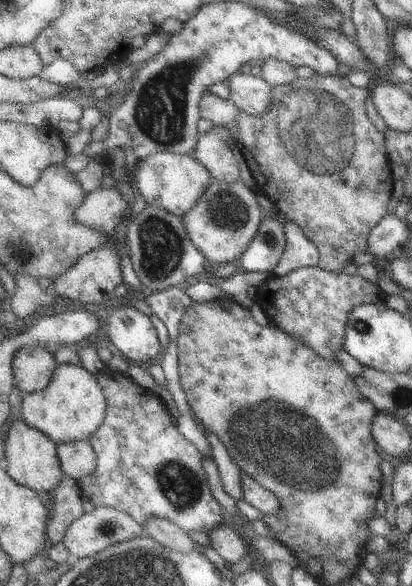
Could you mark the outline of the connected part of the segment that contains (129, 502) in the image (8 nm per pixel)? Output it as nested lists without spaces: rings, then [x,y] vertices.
[[[106,367],[106,369],[97,372],[94,375],[97,380],[98,386],[102,389],[103,395],[105,396],[105,419],[102,426],[92,435],[90,443],[94,449],[95,455],[97,456],[97,467],[93,475],[88,475],[82,477],[79,480],[79,487],[82,491],[84,500],[89,500],[96,507],[109,506],[118,510],[123,510],[125,513],[128,513],[140,526],[144,525],[153,518],[161,518],[167,521],[170,521],[172,524],[178,525],[183,531],[203,531],[207,535],[211,532],[214,532],[218,527],[224,525],[223,514],[222,514],[222,505],[214,498],[212,494],[212,489],[209,485],[209,480],[204,470],[203,465],[203,456],[200,454],[200,451],[189,443],[177,429],[178,419],[174,418],[171,415],[171,411],[164,406],[163,399],[155,393],[154,390],[146,389],[136,385],[130,378],[127,378],[127,375],[120,373],[118,371],[111,371]]]

